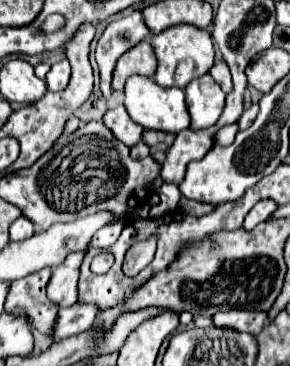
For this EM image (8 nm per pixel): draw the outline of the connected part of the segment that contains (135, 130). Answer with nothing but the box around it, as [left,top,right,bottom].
[103,105,143,147]

